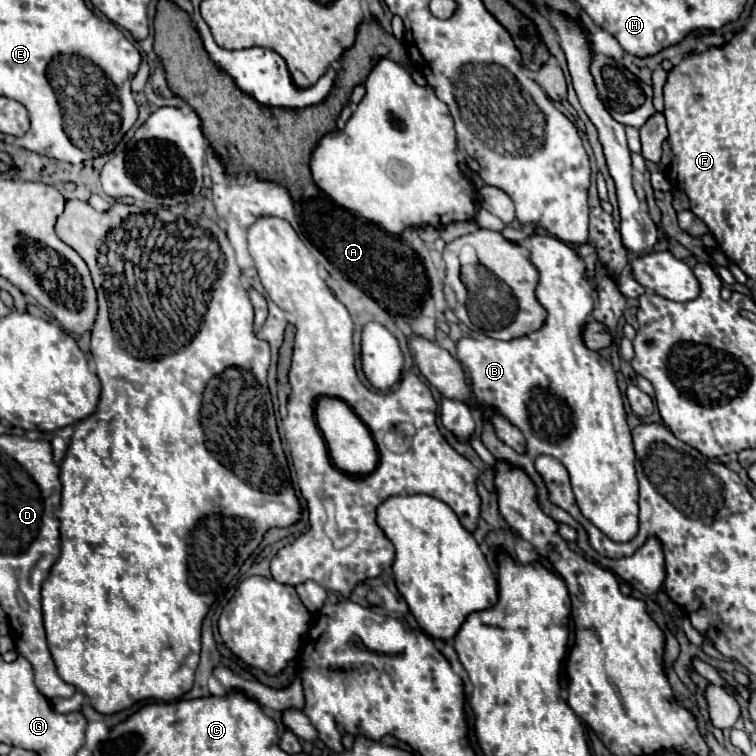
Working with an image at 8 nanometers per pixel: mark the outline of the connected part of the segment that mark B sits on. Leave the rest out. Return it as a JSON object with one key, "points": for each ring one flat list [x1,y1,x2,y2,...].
{"points":[[533,235,529,239,529,251,531,251,531,259,533,263,537,265,541,277,539,277,539,287,537,287,537,299,543,303,543,307,547,309,547,319,545,319,545,325,539,329,539,331,533,331,525,337,519,337,519,339,511,339,511,341,499,341,499,339,493,339,481,332,477,332,475,337,461,337,457,341,457,359,461,361,461,365,469,371,469,377,471,377,471,383,473,383,473,393,475,397,479,399,479,403,487,405,487,407,495,407,501,415,505,415,509,419,511,425,519,427,519,431,525,435,527,439,527,453,525,455,517,455,511,447,507,447,505,443,497,443,497,437,493,433,493,427,489,423,485,423,483,427,483,435,481,435,481,441,483,445,493,453,495,459,499,461,505,461,513,467,519,467,523,469,529,477,531,475,537,475,535,471,535,459,537,455,551,455,555,459,559,459,563,463,563,467,567,469,569,473,569,479,571,479,571,487,573,487,573,493,575,493,575,499,577,499,577,505,583,513,583,517,587,521,591,521,599,531,603,531,609,539,613,541,631,541,635,535,637,535,639,529,639,483,637,477,635,477,635,449,633,449,633,441,631,441,631,431,627,427,627,421,625,421,625,409,623,409,623,399,621,399,621,393,619,393,619,387,617,387,617,377,615,377,615,371,611,365,603,365,603,357,597,353,597,351,589,351,583,343,583,337,581,337,581,329,583,329,583,323,587,321,587,315,591,315,593,311,593,285,589,279,583,277,585,273,585,263,581,257,577,257,575,249,571,249,569,245,565,245,563,241,555,239,555,237,549,237,549,235]]}

